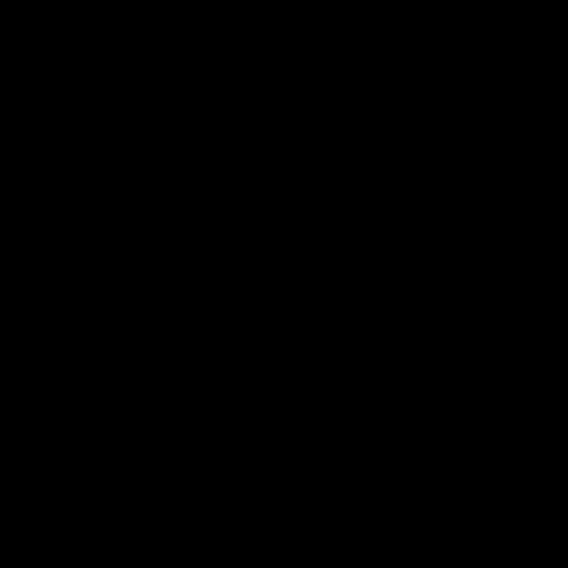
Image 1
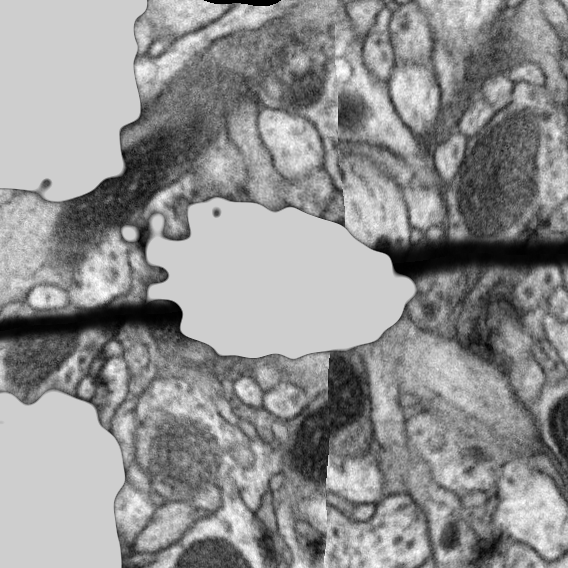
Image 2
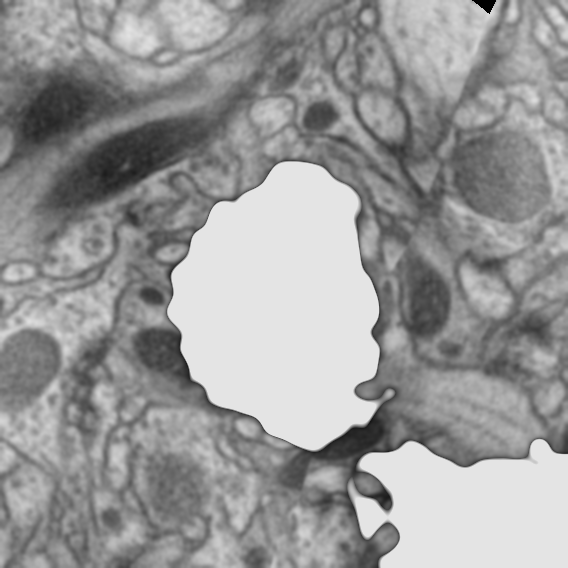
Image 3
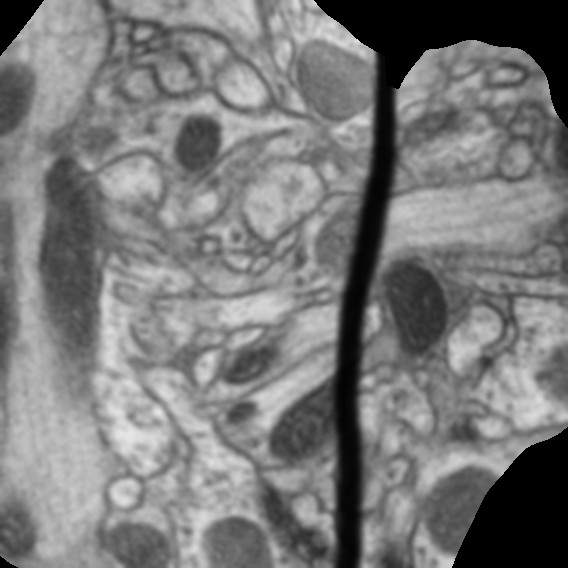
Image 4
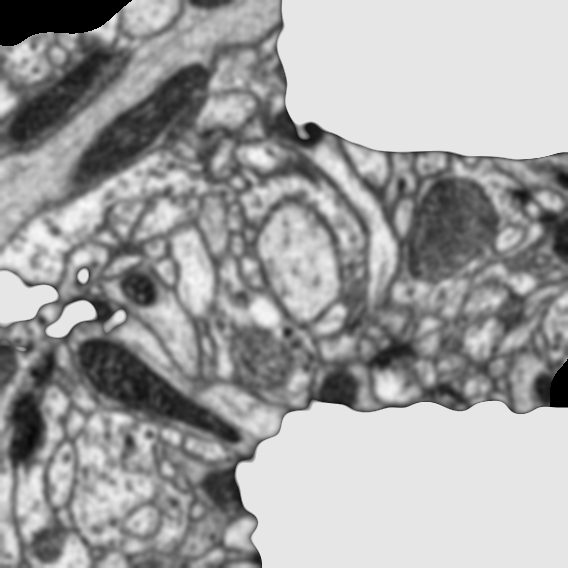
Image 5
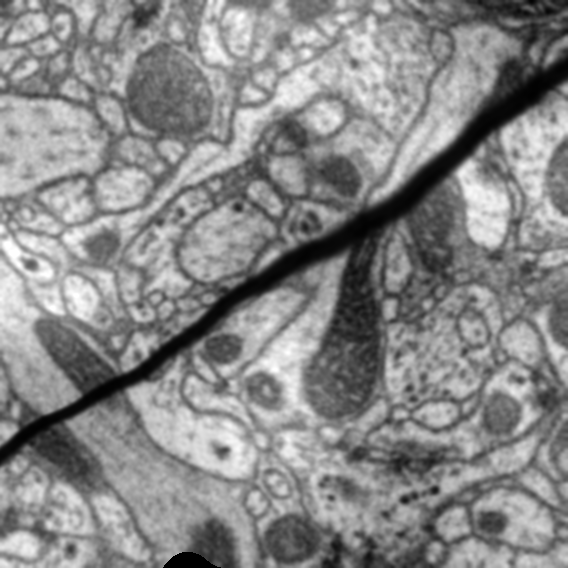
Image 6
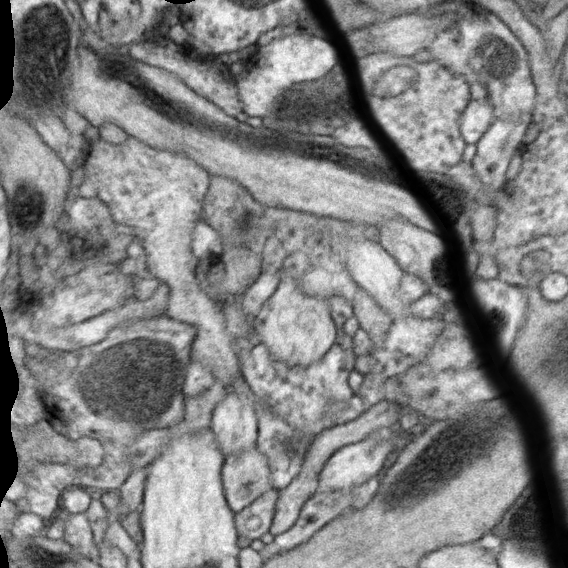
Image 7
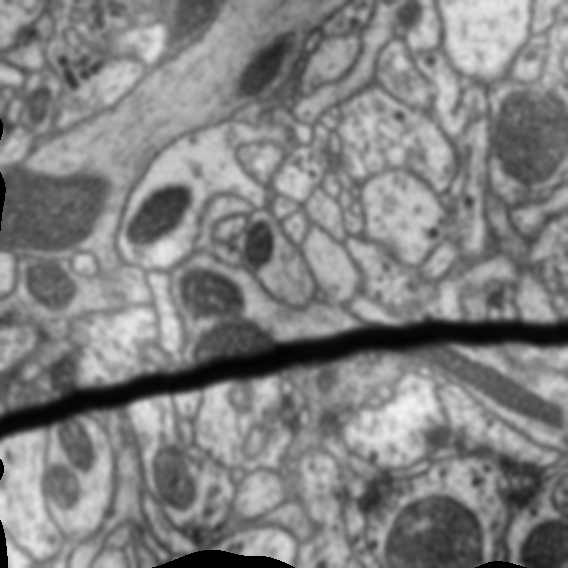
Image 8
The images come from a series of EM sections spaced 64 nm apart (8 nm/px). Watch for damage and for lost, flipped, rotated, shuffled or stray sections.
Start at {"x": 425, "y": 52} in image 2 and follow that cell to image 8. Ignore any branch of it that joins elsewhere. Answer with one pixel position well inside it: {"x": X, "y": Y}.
{"x": 411, "y": 22}

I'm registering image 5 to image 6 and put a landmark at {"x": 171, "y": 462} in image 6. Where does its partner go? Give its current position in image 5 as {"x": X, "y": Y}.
{"x": 16, "y": 220}

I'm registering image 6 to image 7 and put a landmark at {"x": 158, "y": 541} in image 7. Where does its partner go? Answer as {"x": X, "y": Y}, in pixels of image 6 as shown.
{"x": 15, "y": 110}

